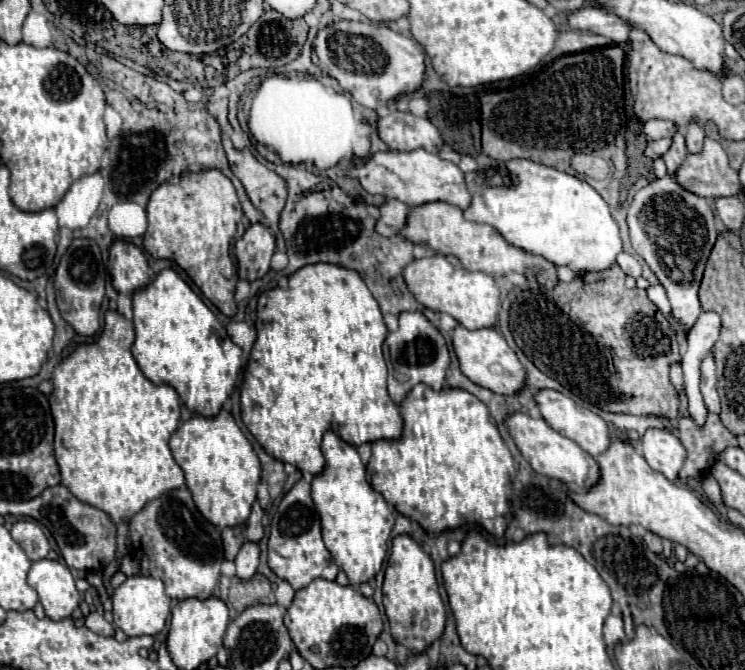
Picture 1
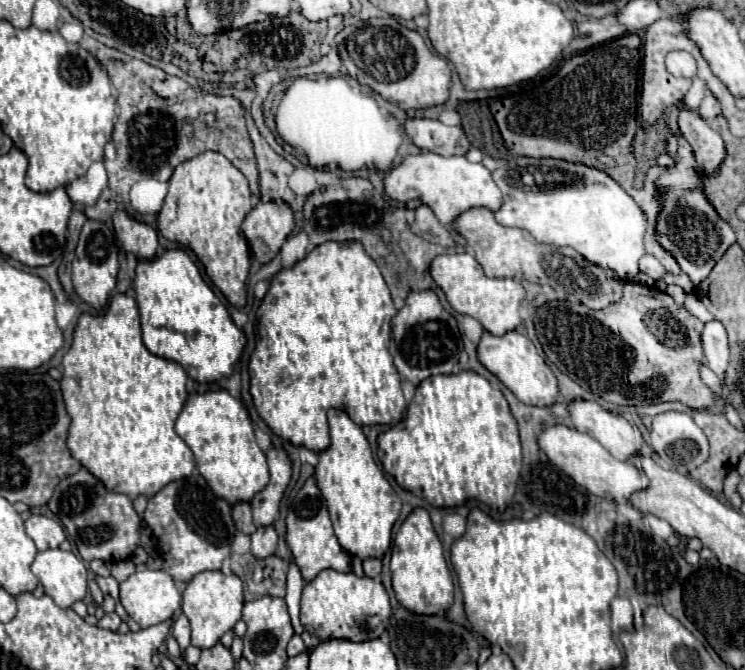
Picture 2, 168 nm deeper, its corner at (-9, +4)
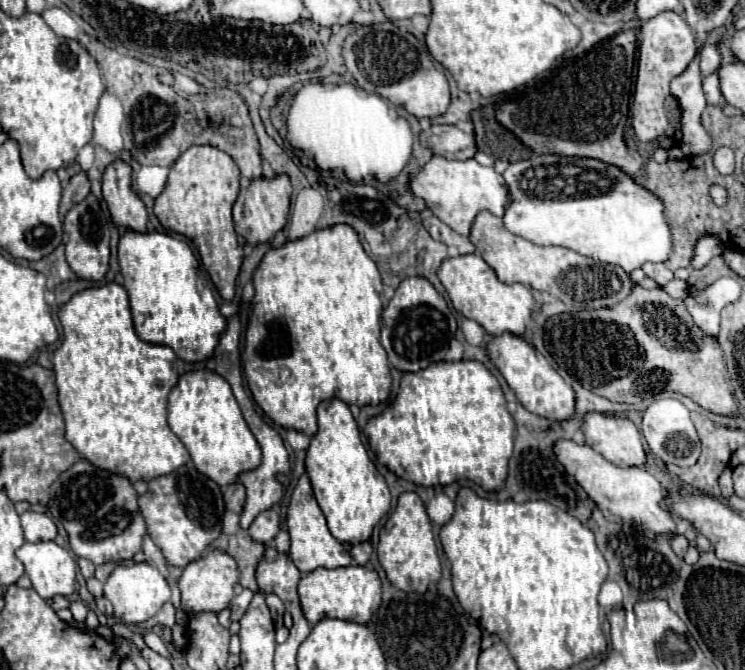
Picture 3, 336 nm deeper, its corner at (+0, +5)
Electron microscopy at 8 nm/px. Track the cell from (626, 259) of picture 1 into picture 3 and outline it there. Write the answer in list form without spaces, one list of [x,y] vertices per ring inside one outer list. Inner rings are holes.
[[[644,263],[642,271],[646,273],[646,277],[654,279],[660,285],[666,285],[668,281],[674,279],[674,273],[664,265],[664,263]]]

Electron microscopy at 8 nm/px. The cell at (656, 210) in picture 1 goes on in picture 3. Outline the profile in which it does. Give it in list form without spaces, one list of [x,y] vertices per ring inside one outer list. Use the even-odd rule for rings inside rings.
[[[706,235],[702,237],[698,243],[696,243],[696,251],[694,251],[694,259],[692,259],[692,267],[700,269],[704,267],[712,257],[720,255],[722,253],[722,245],[716,237],[712,235]]]

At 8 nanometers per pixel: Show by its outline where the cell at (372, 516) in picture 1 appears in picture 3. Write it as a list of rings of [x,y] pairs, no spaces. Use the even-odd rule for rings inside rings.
[[[332,397],[318,405],[318,431],[306,449],[306,473],[310,477],[316,501],[326,515],[328,529],[338,541],[368,541],[374,525],[390,511],[390,491],[384,477],[368,457],[360,439],[360,429],[350,407]]]

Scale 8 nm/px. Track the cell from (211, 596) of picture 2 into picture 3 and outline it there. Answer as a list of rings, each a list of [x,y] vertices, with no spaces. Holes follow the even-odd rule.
[[[214,549],[184,567],[178,579],[178,587],[182,591],[182,611],[186,611],[188,615],[196,615],[202,611],[218,613],[234,597],[236,585],[238,585],[238,565],[234,557],[224,553],[222,549]]]

